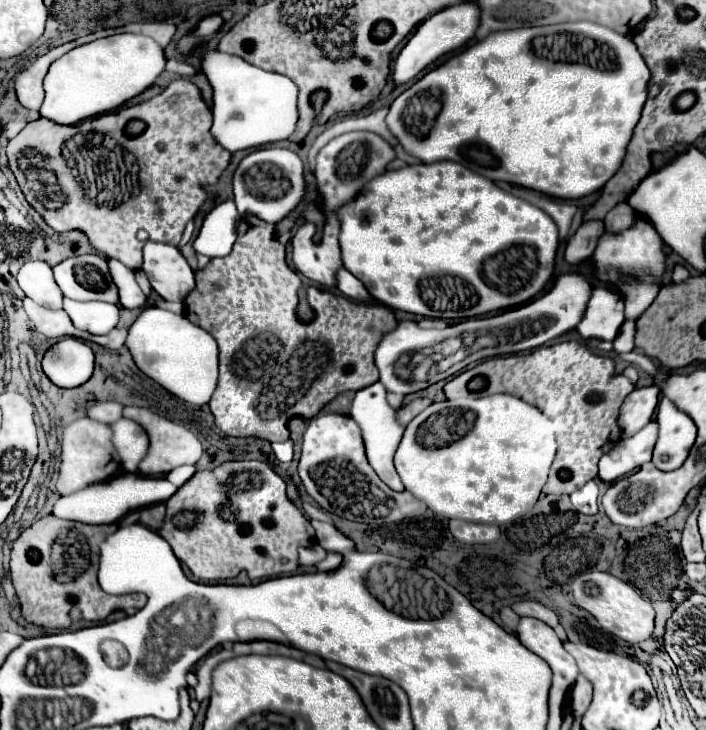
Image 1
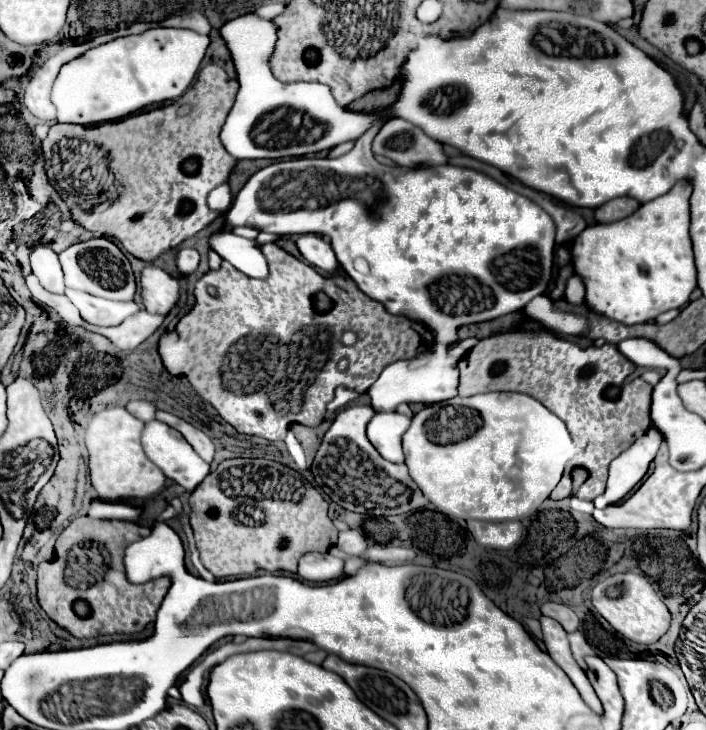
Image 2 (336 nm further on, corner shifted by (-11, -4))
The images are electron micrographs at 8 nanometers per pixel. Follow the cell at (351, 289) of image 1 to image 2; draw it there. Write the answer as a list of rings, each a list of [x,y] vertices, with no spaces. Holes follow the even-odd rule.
[[[303,234],[303,236],[299,236],[297,246],[299,246],[301,254],[305,256],[305,260],[311,266],[315,266],[319,270],[325,270],[329,274],[339,272],[339,262],[337,262],[335,252],[333,252],[331,244],[325,242],[321,236],[317,236],[317,234]]]

